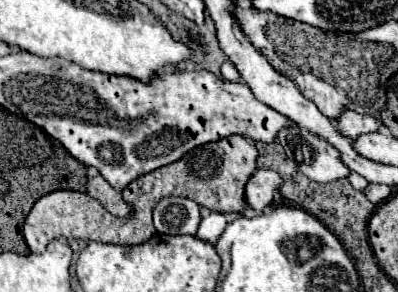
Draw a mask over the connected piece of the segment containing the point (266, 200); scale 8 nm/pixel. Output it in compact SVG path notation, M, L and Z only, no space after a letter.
M256 169L254 175L250 177L250 181L246 183L246 191L244 191L246 205L252 207L254 211L262 211L264 207L268 207L272 203L274 191L280 185L282 185L282 179L276 171Z

